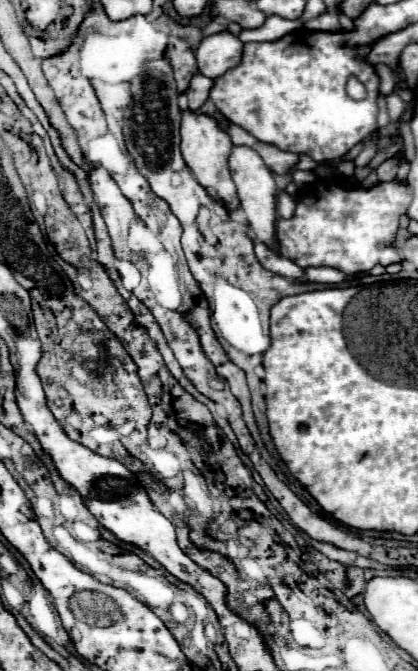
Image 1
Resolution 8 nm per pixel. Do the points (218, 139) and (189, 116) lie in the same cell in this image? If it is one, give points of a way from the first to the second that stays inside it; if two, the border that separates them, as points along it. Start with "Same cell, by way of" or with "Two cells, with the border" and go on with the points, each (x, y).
Same cell, by way of (205, 142)

